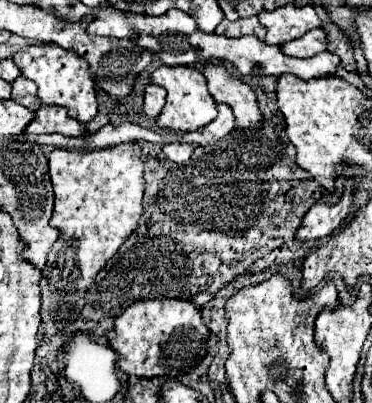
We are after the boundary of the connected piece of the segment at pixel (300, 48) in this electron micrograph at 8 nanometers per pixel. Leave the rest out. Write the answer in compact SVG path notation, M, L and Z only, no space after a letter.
M317 28L317 30L311 30L309 34L305 34L305 36L297 38L297 40L285 42L281 48L289 56L309 58L309 56L315 56L315 54L321 54L323 50L327 50L327 44L329 44L327 34L323 32L323 28Z

